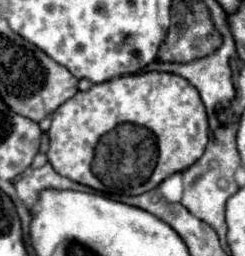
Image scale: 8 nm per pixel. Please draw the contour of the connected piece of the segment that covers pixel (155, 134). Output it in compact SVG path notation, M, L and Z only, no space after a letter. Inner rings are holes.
M150 71L110 79L110 83L98 83L92 85L90 91L78 91L72 99L62 103L54 111L48 137L50 137L50 149L46 153L48 163L62 177L88 185L96 191L104 191L106 185L108 191L116 195L140 195L158 187L166 177L188 169L202 155L208 143L208 117L204 103L198 95L198 89L192 87L184 77L174 73Z

